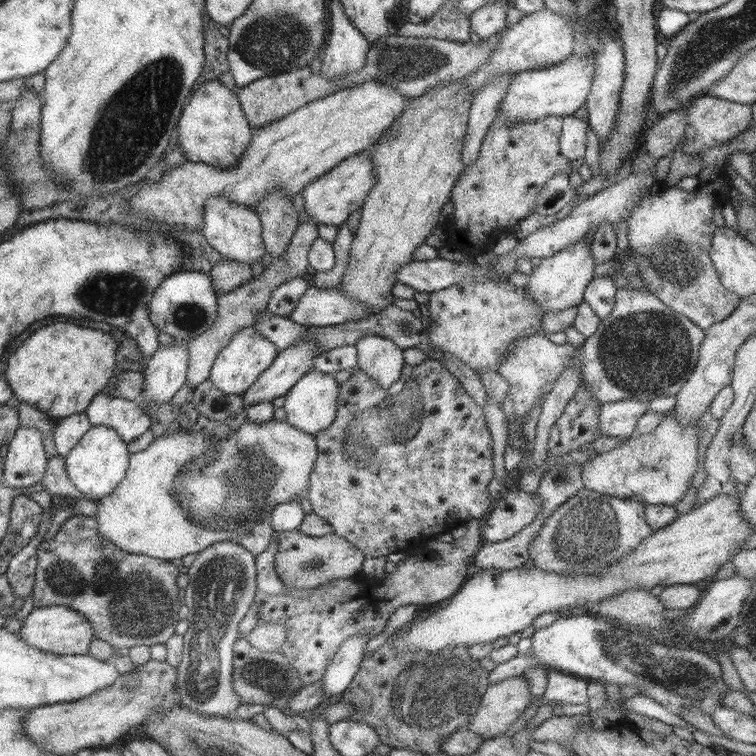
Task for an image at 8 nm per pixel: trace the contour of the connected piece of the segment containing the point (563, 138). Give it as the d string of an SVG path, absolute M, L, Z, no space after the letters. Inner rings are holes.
M572 116L564 117L560 135L561 153L572 160L584 160L587 147L587 122Z

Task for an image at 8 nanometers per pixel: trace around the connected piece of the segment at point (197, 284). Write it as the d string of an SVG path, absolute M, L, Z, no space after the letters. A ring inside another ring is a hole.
M180 270L166 277L150 301L150 322L159 332L166 332L177 340L189 341L207 332L218 317L218 295L210 275L203 272Z

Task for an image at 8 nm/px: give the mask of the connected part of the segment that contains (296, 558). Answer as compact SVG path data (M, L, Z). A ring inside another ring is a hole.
M300 530L273 533L277 541L277 553L274 558L276 574L285 586L308 589L317 588L332 580L348 579L360 574L365 554L348 540L335 533L325 536L308 536Z

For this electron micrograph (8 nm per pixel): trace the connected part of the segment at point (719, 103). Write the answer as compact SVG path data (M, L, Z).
M712 94L700 96L689 107L685 141L678 148L678 152L679 154L690 155L695 154L695 152L702 152L705 148L720 146L724 142L736 138L753 123L752 105L724 100Z

